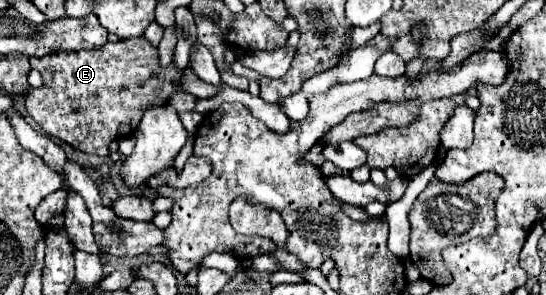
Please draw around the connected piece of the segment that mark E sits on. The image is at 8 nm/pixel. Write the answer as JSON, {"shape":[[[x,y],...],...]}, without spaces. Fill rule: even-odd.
{"shape":[[[143,38],[119,40],[117,44],[107,42],[97,50],[54,52],[41,60],[31,58],[31,68],[37,68],[43,76],[43,86],[29,90],[25,96],[31,118],[47,134],[97,156],[107,156],[113,140],[135,132],[149,108],[167,104],[169,96],[179,90],[173,86],[173,78],[181,78],[173,64],[159,68],[157,48]]]}

